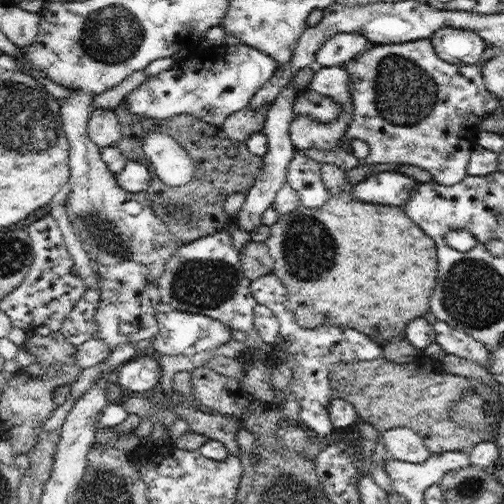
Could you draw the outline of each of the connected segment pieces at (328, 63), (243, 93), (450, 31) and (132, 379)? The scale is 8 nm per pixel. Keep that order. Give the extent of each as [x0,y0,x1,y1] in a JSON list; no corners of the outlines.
[[316,31,374,67],[126,43,276,126],[430,27,488,65],[117,352,161,395]]

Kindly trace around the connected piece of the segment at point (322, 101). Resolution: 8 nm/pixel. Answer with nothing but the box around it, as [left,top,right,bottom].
[294,89,342,124]

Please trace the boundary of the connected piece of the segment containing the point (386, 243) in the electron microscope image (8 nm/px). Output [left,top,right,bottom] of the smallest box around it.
[265,189,438,346]

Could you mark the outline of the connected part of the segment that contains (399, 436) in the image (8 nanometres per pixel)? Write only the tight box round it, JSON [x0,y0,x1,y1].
[382,426,431,464]

